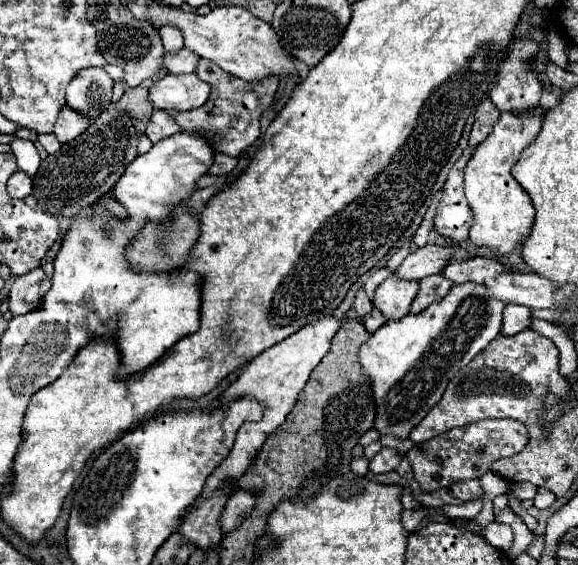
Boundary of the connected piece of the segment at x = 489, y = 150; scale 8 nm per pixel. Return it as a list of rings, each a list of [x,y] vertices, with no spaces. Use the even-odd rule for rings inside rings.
[[[537,108],[531,114],[513,116],[509,112],[501,114],[495,130],[473,150],[467,166],[465,166],[465,198],[473,212],[473,226],[469,230],[469,240],[491,252],[491,256],[503,258],[511,254],[521,240],[531,232],[535,220],[535,208],[527,192],[517,184],[511,176],[513,164],[517,164],[517,156],[529,146],[541,128],[543,108]]]

